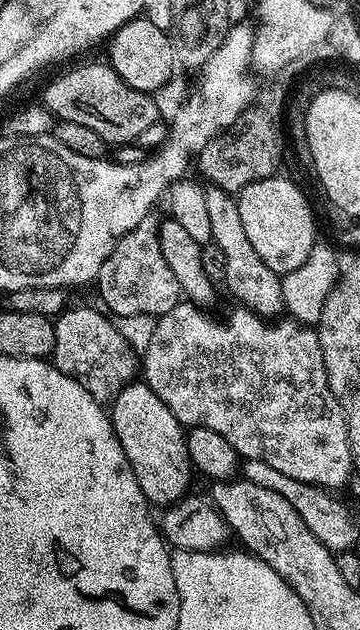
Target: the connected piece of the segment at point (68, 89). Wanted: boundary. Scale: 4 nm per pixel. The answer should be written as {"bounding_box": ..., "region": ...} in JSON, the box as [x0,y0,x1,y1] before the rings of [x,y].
{"bounding_box":[39,62,161,146],"region":[[[108,62],[81,64],[71,69],[47,85],[39,100],[58,121],[79,122],[95,130],[109,146],[140,141],[144,132],[156,129],[161,116],[160,106],[153,101],[156,99],[148,92],[135,90],[135,86],[127,86]]]}

